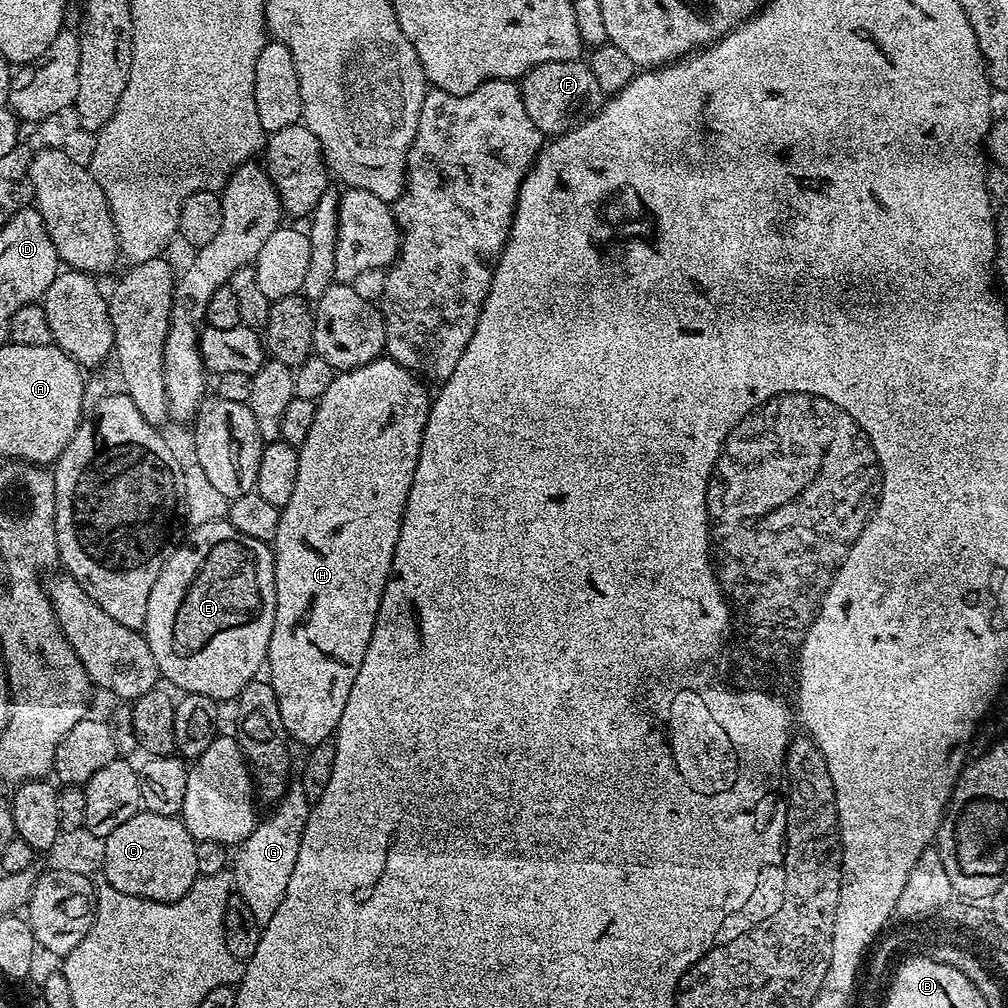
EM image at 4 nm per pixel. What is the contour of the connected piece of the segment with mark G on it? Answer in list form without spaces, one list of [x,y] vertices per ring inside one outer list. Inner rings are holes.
[[[289,741],[288,756],[291,758],[287,790],[281,800],[273,807],[274,812],[264,821],[259,821],[250,835],[237,845],[230,862],[230,874],[233,878],[237,895],[248,905],[255,921],[261,926],[268,924],[285,897],[287,883],[293,874],[298,860],[298,851],[302,834],[309,822],[312,801],[303,789],[302,773],[307,763],[310,746],[296,741]]]

